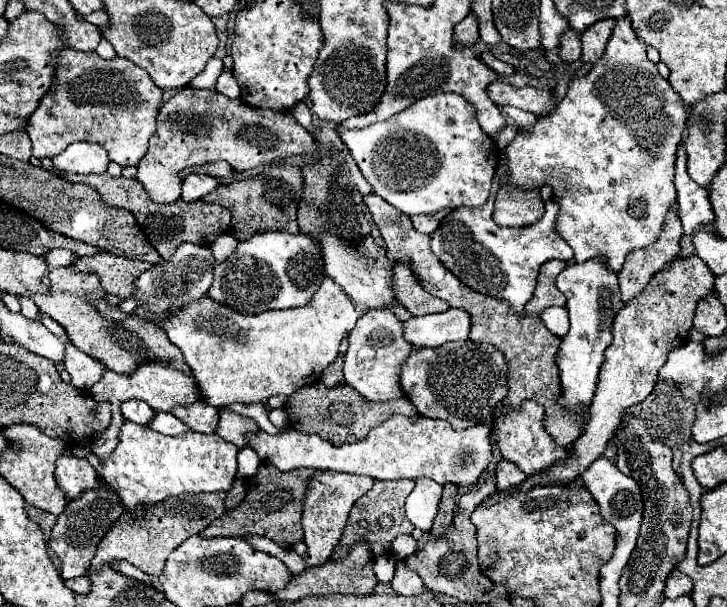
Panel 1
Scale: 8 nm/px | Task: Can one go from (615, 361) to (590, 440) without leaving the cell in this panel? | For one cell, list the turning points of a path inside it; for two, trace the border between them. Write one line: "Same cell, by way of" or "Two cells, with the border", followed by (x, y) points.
Same cell, by way of (601, 402)

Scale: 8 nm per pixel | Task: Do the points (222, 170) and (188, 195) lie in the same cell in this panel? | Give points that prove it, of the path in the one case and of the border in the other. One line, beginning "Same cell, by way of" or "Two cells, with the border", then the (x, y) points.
Two cells, with the border (179, 180), (184, 179), (188, 174), (201, 174), (217, 178)

